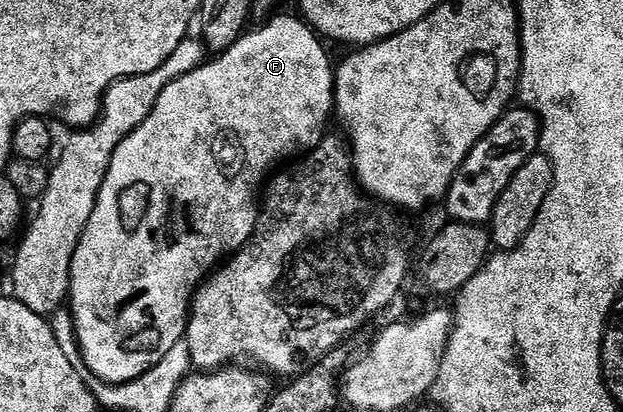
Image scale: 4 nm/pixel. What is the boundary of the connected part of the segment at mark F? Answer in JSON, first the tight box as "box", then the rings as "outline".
{"box":[70,16,334,385],"outline":[[[280,16],[265,20],[261,24],[264,25],[261,29],[256,29],[253,33],[252,30],[245,32],[244,36],[238,38],[224,53],[205,60],[204,64],[199,65],[194,71],[171,81],[166,91],[158,95],[158,103],[154,103],[154,111],[150,111],[146,123],[130,131],[130,135],[126,135],[126,139],[118,143],[114,159],[110,159],[106,179],[102,179],[102,191],[98,191],[98,203],[94,203],[94,215],[90,215],[90,223],[86,223],[86,231],[82,231],[82,239],[74,251],[70,290],[70,312],[72,323],[76,327],[76,344],[80,346],[80,354],[86,367],[90,367],[92,374],[98,380],[105,381],[107,385],[130,383],[146,375],[146,371],[150,371],[162,359],[166,359],[166,354],[172,350],[174,343],[185,340],[188,314],[196,290],[221,262],[237,253],[252,238],[256,221],[260,217],[258,194],[265,188],[270,174],[281,163],[318,147],[320,140],[326,136],[327,129],[324,128],[328,125],[328,117],[330,121],[334,113],[334,61],[328,58],[328,53],[324,50],[325,42],[311,25],[299,16]]]}

